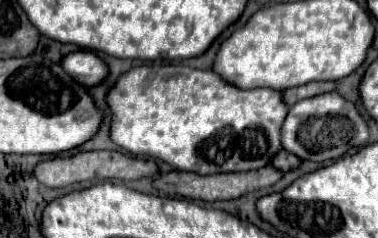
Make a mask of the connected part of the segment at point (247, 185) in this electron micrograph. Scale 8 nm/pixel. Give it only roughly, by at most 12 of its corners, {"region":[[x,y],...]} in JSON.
{"region":[[273,167],[217,175],[179,173],[179,195],[237,199],[273,185]]}

